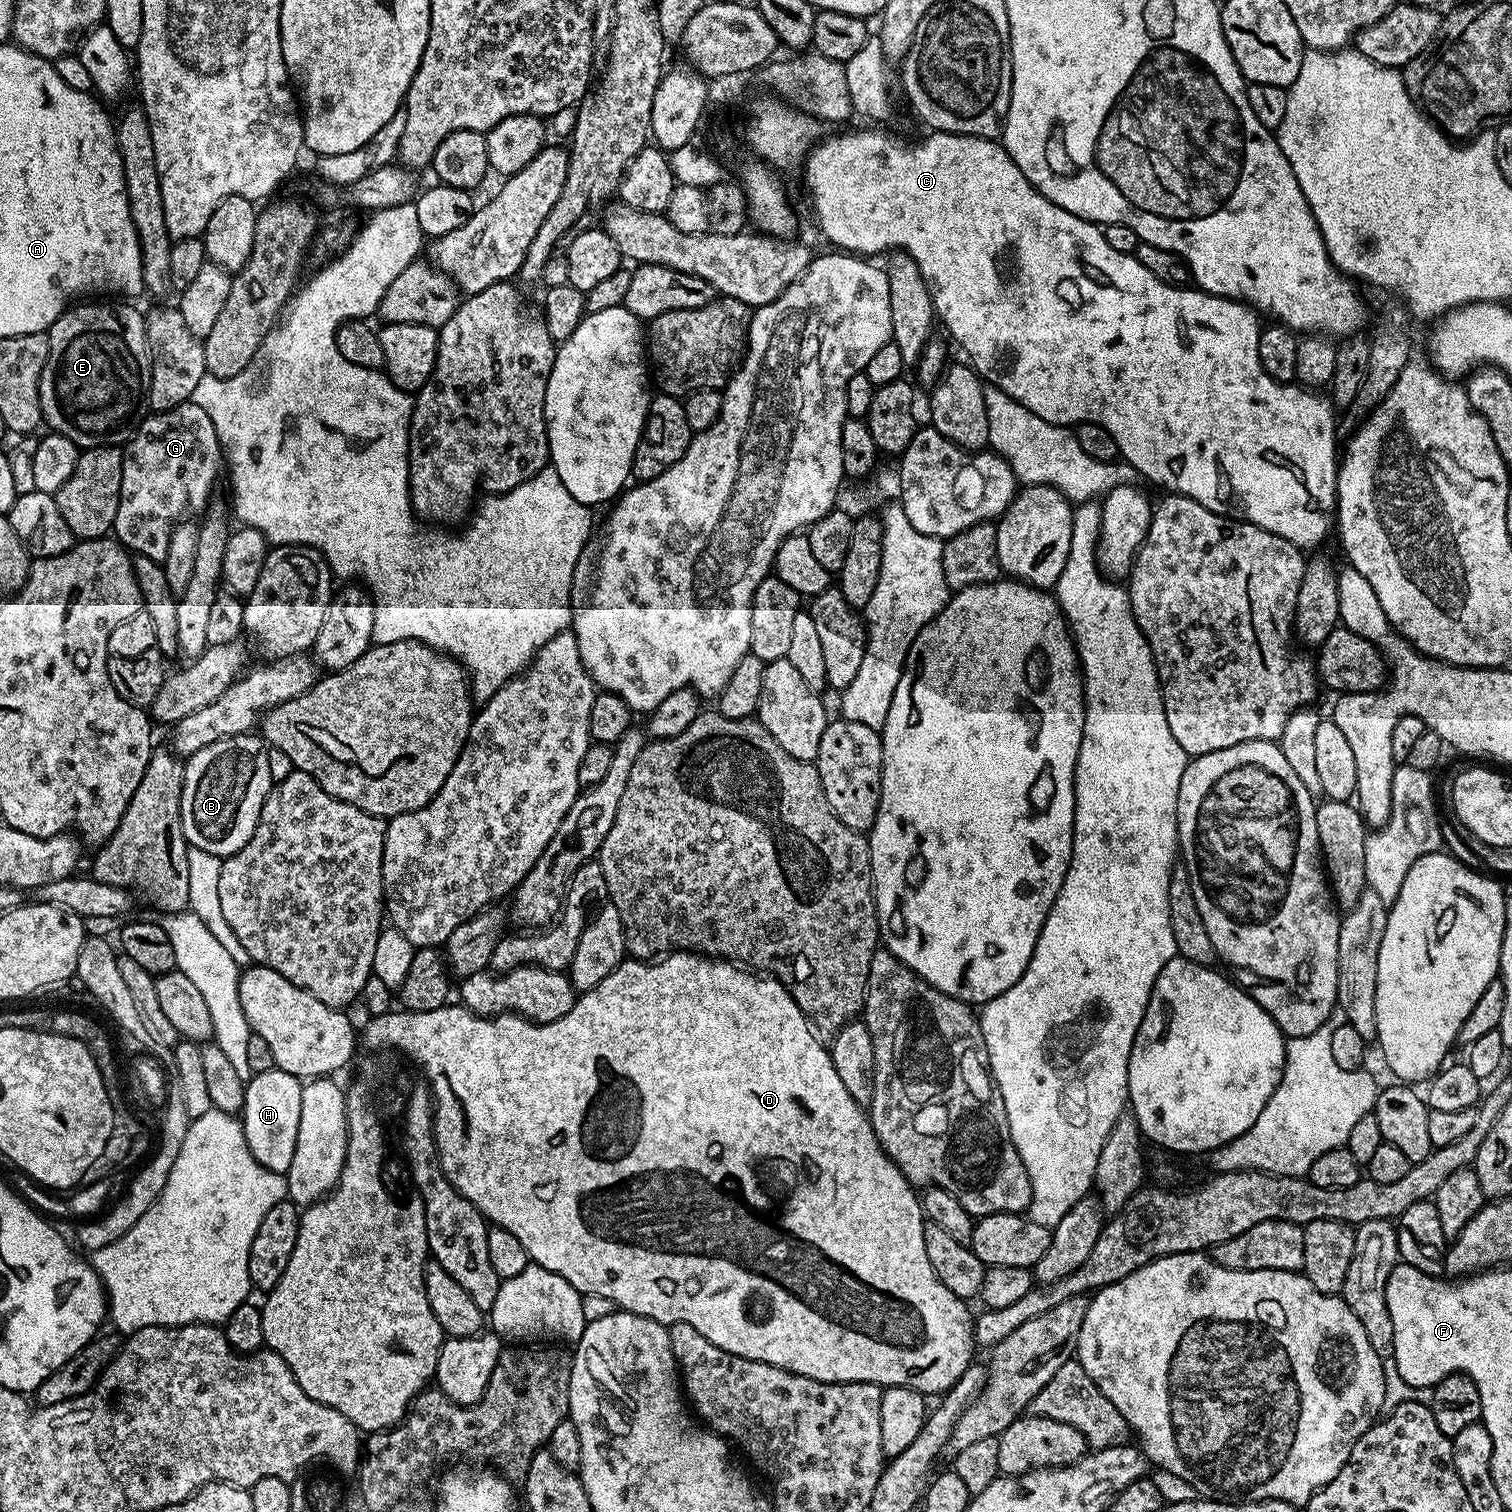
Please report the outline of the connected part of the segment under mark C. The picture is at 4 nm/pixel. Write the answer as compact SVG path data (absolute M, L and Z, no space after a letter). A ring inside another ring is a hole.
M866 126L861 132L844 132L841 136L832 136L821 139L809 151L806 159L803 161L802 169L804 168L804 184L808 187L808 192L812 195L812 208L816 211L816 224L820 227L820 232L829 240L829 245L835 246L837 249L843 250L849 254L859 254L864 258L875 257L875 252L880 252L883 248L887 250L899 250L910 254L910 258L914 258L914 262L918 262L918 270L922 270L922 278L926 278L926 286L930 290L930 298L932 305L936 307L936 315L948 327L948 332L954 339L960 343L960 348L965 352L967 363L976 369L976 373L980 375L980 379L987 382L991 387L1002 390L1006 394L1010 394L1010 398L1014 398L1014 402L1018 402L1022 406L1026 406L1026 410L1032 411L1039 418L1045 419L1046 422L1052 424L1060 424L1067 426L1075 426L1077 424L1100 424L1114 438L1119 455L1125 461L1132 464L1137 469L1139 475L1145 480L1153 480L1156 484L1161 484L1162 487L1168 488L1169 493L1178 496L1189 496L1194 502L1198 502L1202 506L1206 506L1206 510L1217 512L1219 516L1230 516L1233 520L1244 520L1247 524L1253 524L1259 528L1270 530L1270 534L1278 534L1278 538L1286 538L1286 542L1290 542L1295 548L1301 550L1309 550L1308 548L1316 548L1328 536L1328 527L1331 529L1334 524L1334 513L1336 510L1336 470L1338 467L1338 448L1336 452L1336 416L1333 405L1330 403L1329 397L1324 396L1323 391L1309 390L1307 387L1301 386L1299 383L1293 382L1283 384L1274 378L1270 378L1270 374L1266 374L1266 370L1262 366L1262 362L1258 358L1258 338L1262 327L1262 320L1259 315L1247 303L1230 300L1226 296L1212 296L1209 292L1202 292L1192 286L1177 286L1169 284L1167 280L1159 280L1154 274L1150 274L1150 270L1146 270L1146 266L1142 266L1142 262L1138 262L1138 258L1131 252L1123 252L1122 250L1114 250L1106 243L1104 237L1104 229L1101 225L1093 224L1091 220L1084 220L1081 216L1070 214L1070 210L1062 210L1062 206L1058 206L1054 202L1050 202L1050 198L1043 196L1034 185L1025 178L1022 170L1018 170L1018 166L1009 158L1008 151L1004 148L1003 143L996 140L987 140L981 136L959 136L953 132L938 132L933 131L932 136L928 136L925 140L920 140L917 144L907 144L900 136L891 136L888 132L875 132L875 127Z

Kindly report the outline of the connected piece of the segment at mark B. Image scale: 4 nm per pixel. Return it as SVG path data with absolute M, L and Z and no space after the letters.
M245 734L210 742L210 746L187 757L184 766L180 811L184 839L191 847L215 856L233 856L250 842L273 783L268 748L259 735Z

